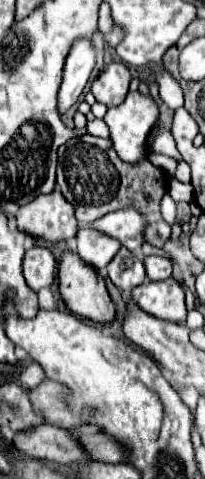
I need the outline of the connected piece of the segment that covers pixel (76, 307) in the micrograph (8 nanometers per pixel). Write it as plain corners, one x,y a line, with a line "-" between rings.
63,251
61,261
59,261
59,291
65,301
65,305
71,309
71,313
81,315
85,319
91,319
95,323
109,323
115,317
115,305
107,293
105,279
97,275
97,271
83,263
77,253
73,251

